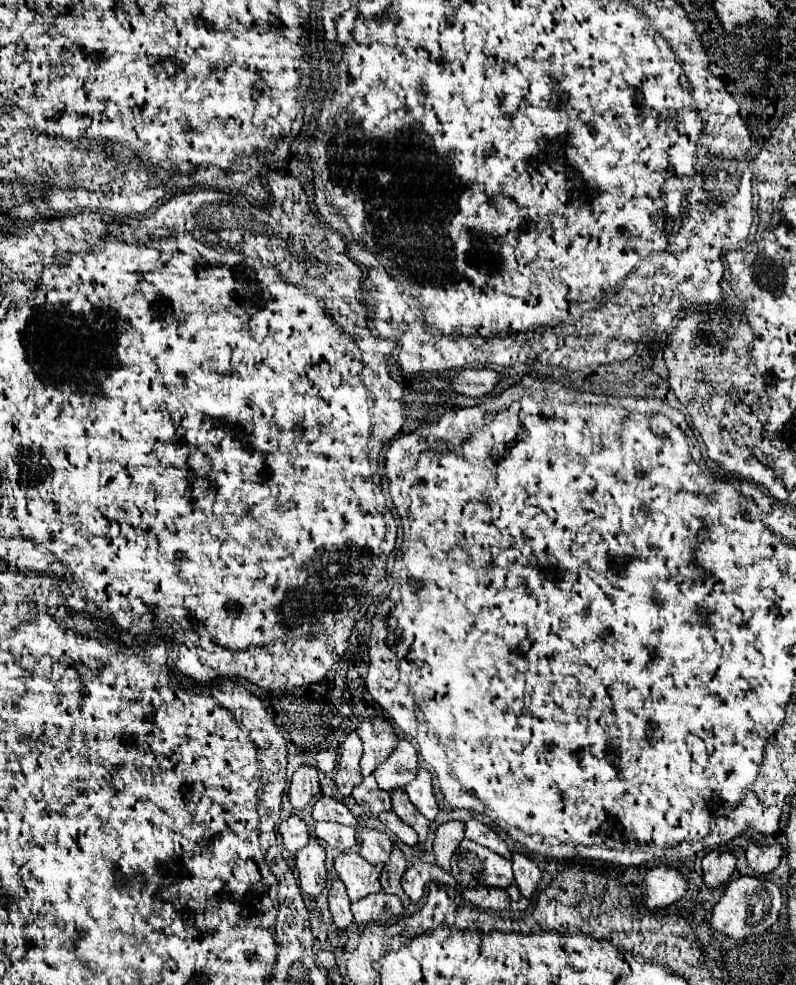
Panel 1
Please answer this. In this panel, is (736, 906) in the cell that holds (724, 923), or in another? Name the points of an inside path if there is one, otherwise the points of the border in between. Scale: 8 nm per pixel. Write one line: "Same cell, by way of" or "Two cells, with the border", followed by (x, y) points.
Same cell, by way of (725, 912)

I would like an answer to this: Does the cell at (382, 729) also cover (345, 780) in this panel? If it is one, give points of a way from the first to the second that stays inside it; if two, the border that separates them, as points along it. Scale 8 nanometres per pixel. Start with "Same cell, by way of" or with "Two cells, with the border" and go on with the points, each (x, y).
Two cells, with the border (356, 731), (358, 733), (358, 736), (360, 737), (361, 745), (363, 746), (362, 757), (360, 760), (360, 768), (363, 777)

